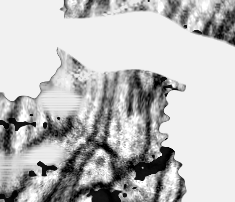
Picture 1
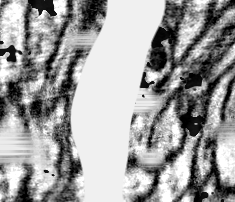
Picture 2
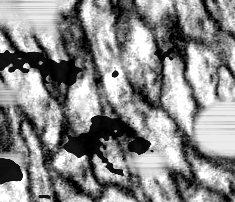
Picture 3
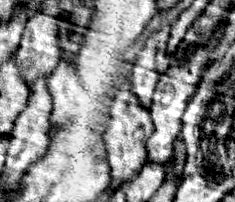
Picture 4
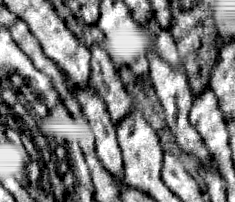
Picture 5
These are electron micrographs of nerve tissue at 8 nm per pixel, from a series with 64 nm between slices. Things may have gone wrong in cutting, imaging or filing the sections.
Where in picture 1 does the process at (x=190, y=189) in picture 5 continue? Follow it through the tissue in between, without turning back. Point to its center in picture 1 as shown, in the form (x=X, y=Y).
(x=100, y=168)

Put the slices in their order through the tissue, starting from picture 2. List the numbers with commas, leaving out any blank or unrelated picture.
2, 3, 1, 4, 5

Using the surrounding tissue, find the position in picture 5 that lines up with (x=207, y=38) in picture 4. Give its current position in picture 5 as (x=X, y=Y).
(x=49, y=48)

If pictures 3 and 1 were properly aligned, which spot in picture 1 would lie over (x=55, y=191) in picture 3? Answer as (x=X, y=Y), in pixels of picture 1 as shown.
(x=159, y=198)

